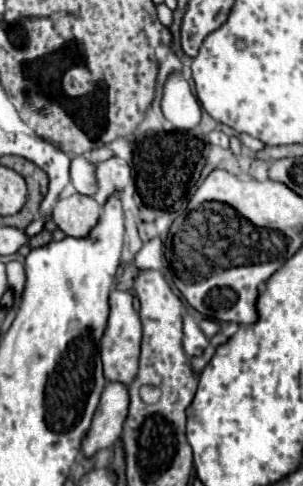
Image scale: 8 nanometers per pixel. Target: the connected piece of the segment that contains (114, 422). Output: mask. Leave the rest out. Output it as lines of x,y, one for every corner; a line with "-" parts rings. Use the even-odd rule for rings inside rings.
107,383
101,393
101,403
95,411
91,429
81,441
81,453
87,459
93,459
99,451
113,447
121,435
123,421
127,417
129,393
121,383

